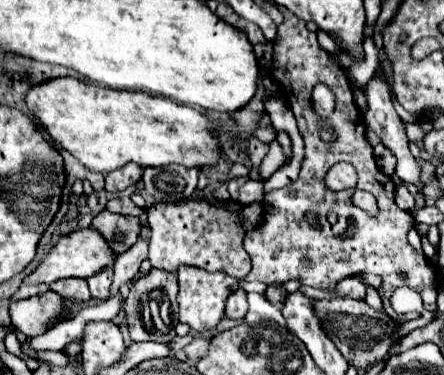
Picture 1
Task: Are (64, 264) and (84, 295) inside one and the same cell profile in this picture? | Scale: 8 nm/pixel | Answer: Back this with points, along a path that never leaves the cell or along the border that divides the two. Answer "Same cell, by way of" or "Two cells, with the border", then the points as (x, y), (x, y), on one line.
Two cells, with the border (49, 284), (54, 283), (54, 281), (59, 281), (60, 279), (69, 278), (87, 280)

